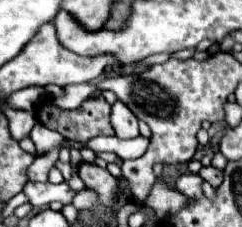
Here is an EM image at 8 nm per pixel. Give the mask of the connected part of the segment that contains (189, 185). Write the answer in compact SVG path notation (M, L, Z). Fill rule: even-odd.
M185 173L181 175L177 181L175 181L175 191L179 191L181 195L185 197L201 197L203 191L201 191L201 177L199 175L193 175L193 173Z

